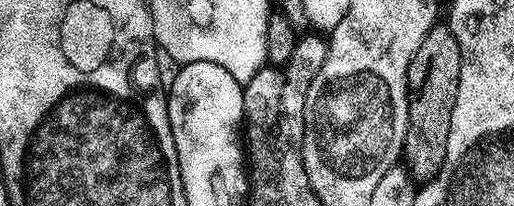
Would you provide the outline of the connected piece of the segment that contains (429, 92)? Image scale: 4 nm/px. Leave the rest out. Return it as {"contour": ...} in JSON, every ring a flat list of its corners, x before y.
{"contour":[[433,26,422,38,422,46,410,58,408,67,408,125,402,164,416,182,433,180,446,158,446,138,450,134,450,114,458,94,460,51,447,26]]}

